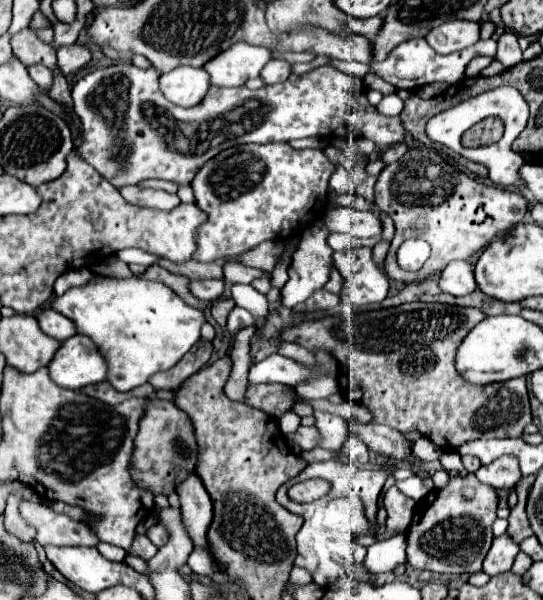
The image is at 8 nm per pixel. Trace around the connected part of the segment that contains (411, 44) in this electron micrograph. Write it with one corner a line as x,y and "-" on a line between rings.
412,38
402,42
400,46
396,46
386,60
382,62
368,62
370,72
384,78
388,84
392,84
396,90
418,90
424,84
432,84
432,82
446,82
446,84
456,84
464,78
464,68
466,64
476,58
476,56
494,56
496,54
496,42
490,40
480,40
470,48
464,48
460,52
452,52
452,54
438,54
432,50
432,46
428,46
426,38

